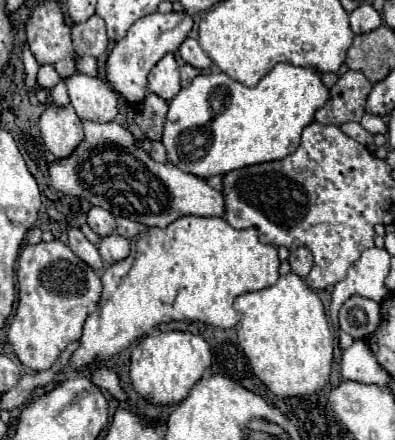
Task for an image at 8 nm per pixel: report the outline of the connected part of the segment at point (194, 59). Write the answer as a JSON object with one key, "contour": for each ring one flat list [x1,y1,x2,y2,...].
{"contour":[[186,38,186,40,180,44,178,54,182,56,182,60,184,60,186,64,190,64,190,66,194,66,194,68,204,70,204,68,210,68,210,66,212,66,212,60,208,58,208,54,200,48,198,40,194,40,194,38]]}

